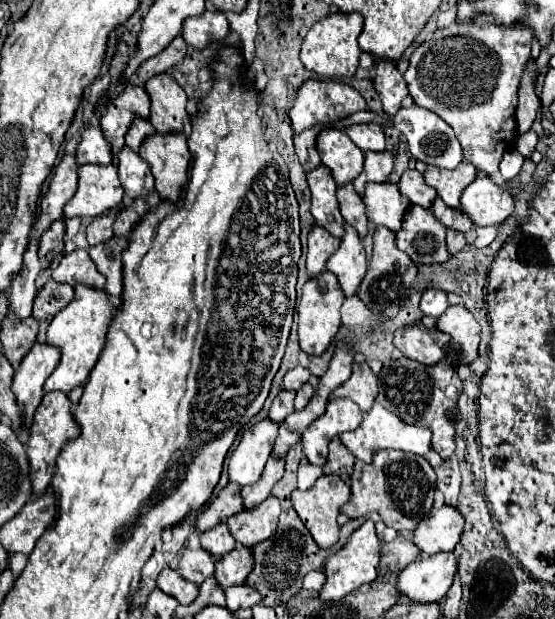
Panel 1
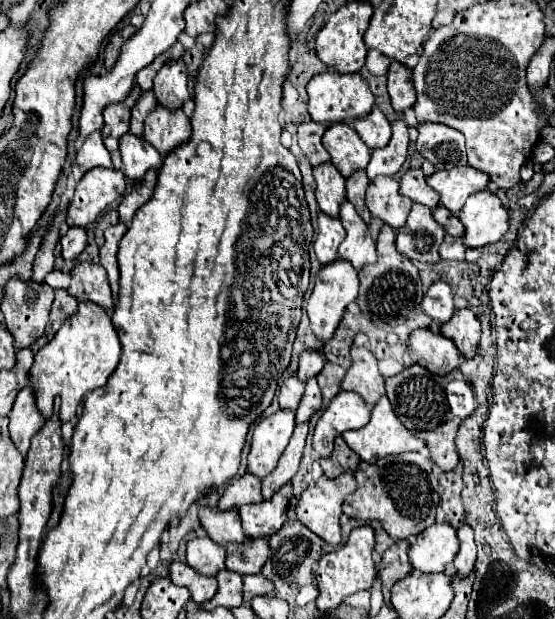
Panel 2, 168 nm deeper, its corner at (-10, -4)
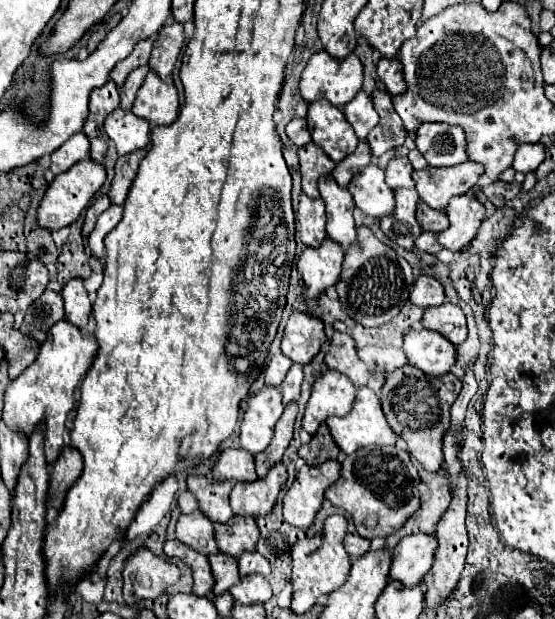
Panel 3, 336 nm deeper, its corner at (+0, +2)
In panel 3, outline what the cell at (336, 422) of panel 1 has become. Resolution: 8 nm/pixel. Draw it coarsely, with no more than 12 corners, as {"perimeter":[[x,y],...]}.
{"perimeter":[[325,371],[303,415],[309,435],[327,417],[345,417],[355,387],[343,373]]}

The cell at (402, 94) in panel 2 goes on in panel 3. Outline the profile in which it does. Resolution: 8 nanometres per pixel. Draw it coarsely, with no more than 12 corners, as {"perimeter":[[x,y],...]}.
{"perimeter":[[399,59],[377,63],[377,75],[393,97],[405,93],[407,85]]}

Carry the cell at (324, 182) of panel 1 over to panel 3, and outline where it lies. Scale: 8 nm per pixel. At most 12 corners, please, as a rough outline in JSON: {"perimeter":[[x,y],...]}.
{"perimeter":[[317,145],[299,149],[303,193],[319,197],[317,183],[335,163]]}

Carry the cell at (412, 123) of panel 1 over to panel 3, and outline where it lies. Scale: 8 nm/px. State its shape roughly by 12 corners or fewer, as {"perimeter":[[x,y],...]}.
{"perimeter":[[423,123],[417,149],[431,167],[467,161],[465,133]]}

